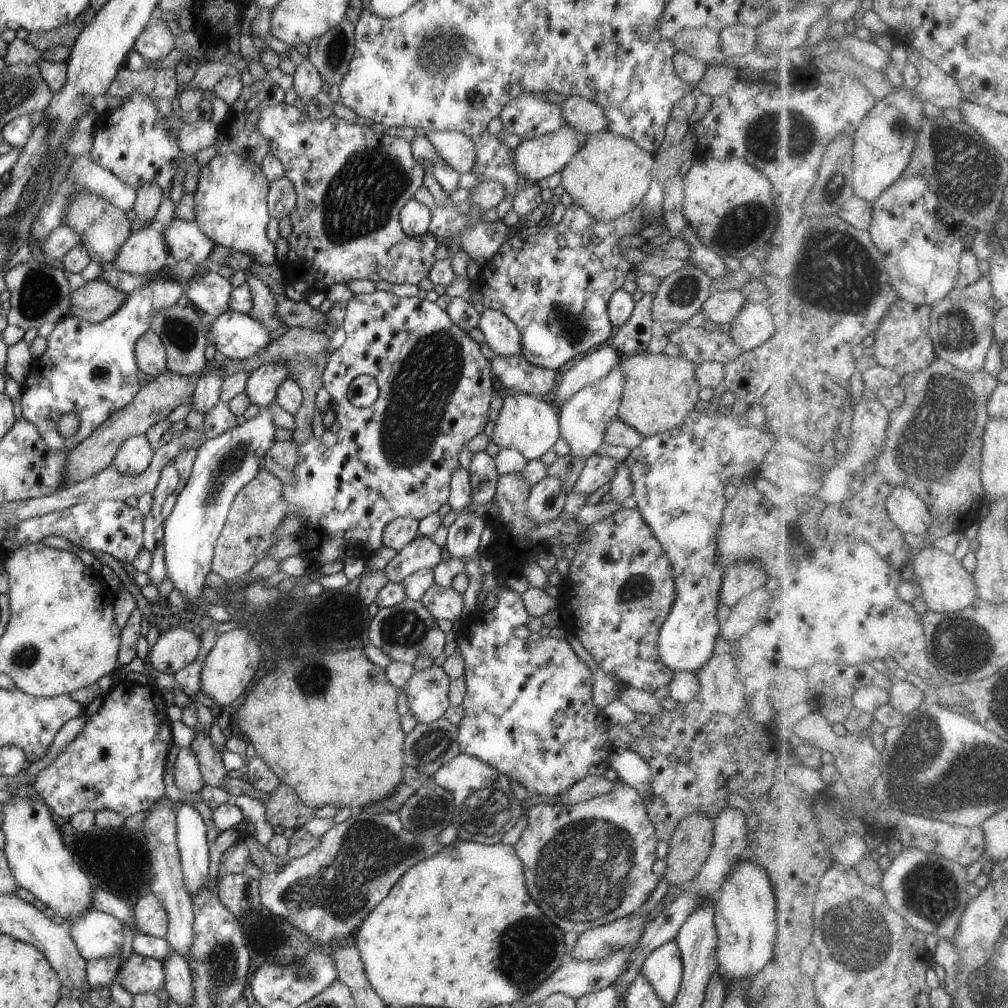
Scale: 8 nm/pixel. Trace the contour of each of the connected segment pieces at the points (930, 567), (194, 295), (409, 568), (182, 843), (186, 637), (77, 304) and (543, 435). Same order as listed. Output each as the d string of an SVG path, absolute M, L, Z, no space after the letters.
M934 546L917 551L913 560L914 579L930 610L944 614L963 611L979 597L976 574L970 572L953 554Z
M215 269L194 275L183 284L184 292L190 304L198 311L220 316L229 309L229 300L234 287L229 280L222 277Z
M418 535L404 548L392 554L384 572L388 580L401 583L408 575L422 569L432 569L442 562L442 550L428 537Z
M182 805L177 811L177 847L183 879L193 897L208 876L208 834L206 824L193 805Z
M172 627L168 632L159 635L147 656L155 673L174 675L197 657L200 647L201 638L194 632Z
M96 279L70 293L69 314L90 324L113 315L126 300L126 295L110 283Z
M515 393L503 399L503 405L494 423L489 439L501 449L516 449L529 461L540 459L546 454L561 436L559 433L559 416L550 406L549 401L536 398L534 395Z

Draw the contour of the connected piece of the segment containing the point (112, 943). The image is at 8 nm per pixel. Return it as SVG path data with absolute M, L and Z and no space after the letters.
M88 909L64 922L78 952L87 961L121 952L124 942L122 923L120 919L96 909Z

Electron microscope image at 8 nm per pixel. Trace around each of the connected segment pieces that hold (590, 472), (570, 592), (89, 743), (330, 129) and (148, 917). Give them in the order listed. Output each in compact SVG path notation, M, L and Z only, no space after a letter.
M592 454L587 458L573 490L581 495L592 494L615 477L619 462L610 455Z
M619 506L614 514L587 528L587 540L575 551L569 568L570 578L562 586L566 598L558 600L561 624L570 624L572 611L572 632L575 638L582 642L582 646L592 654L594 662L609 677L616 678L620 688L642 688L654 693L658 688L669 686L675 672L661 661L657 642L660 627L671 611L676 596L675 578L671 562L640 511Z
M122 680L116 683L108 692L103 696L101 706L98 711L87 718L84 729L79 732L75 739L67 745L66 749L63 749L58 757L53 761L53 764L46 766L37 774L37 780L32 784L37 789L37 794L42 800L50 807L54 809L54 814L60 816L60 818L70 818L72 815L79 813L80 811L92 811L96 814L98 811L108 809L109 811L117 812L123 817L132 816L132 814L138 814L138 812L144 812L149 810L152 805L163 796L165 793L164 787L164 772L167 768L166 761L168 752L173 745L172 733L171 733L171 721L168 719L167 707L165 706L164 699L157 688L148 685L141 685L139 683L131 683L128 680Z
M285 102L266 107L260 113L257 129L266 140L269 140L269 152L280 159L280 162L284 165L285 177L290 182L293 182L292 186L294 186L295 193L297 194L296 206L289 214L292 225L292 232L287 239L290 252L287 254L286 262L284 263L288 281L294 282L304 278L310 293L318 291L326 293L333 283L348 286L348 280L368 279L374 282L386 280L386 282L392 282L392 284L416 284L418 286L421 280L428 276L431 266L434 266L434 263L437 261L434 258L434 250L438 246L436 237L429 232L422 236L409 237L407 234L404 234L399 223L401 208L414 196L417 188L423 185L424 171L422 166L413 159L409 142L402 137L378 134L367 125L349 124L334 114L321 121L310 120L306 111L302 112L297 107Z
M152 893L141 896L133 907L137 933L165 938L168 914L156 896Z

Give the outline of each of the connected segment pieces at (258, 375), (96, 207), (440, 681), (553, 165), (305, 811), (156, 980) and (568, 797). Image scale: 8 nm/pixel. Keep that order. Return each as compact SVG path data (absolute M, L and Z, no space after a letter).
M274 363L262 365L252 371L243 390L250 404L256 404L261 409L273 404L278 387L282 386L283 382L289 378L287 374L285 365Z
M75 192L64 212L62 225L68 225L68 228L76 232L79 243L86 249L91 260L100 265L112 262L124 241L132 233L126 211L116 208L109 200L94 193Z
M440 665L415 671L400 689L406 694L409 712L418 723L431 723L443 716L451 705L448 693L451 678Z
M565 124L560 131L550 135L522 141L513 150L513 167L521 176L521 184L534 184L560 174L587 138Z
M282 783L274 792L262 794L260 800L264 803L267 821L272 826L282 826L284 829L303 827L315 817L318 809L306 806L291 786Z
M132 953L119 968L113 981L133 996L138 993L155 992L163 989L165 972L163 962Z
M588 775L559 794L565 805L581 803L603 794L608 794L615 787L615 781L598 775Z

